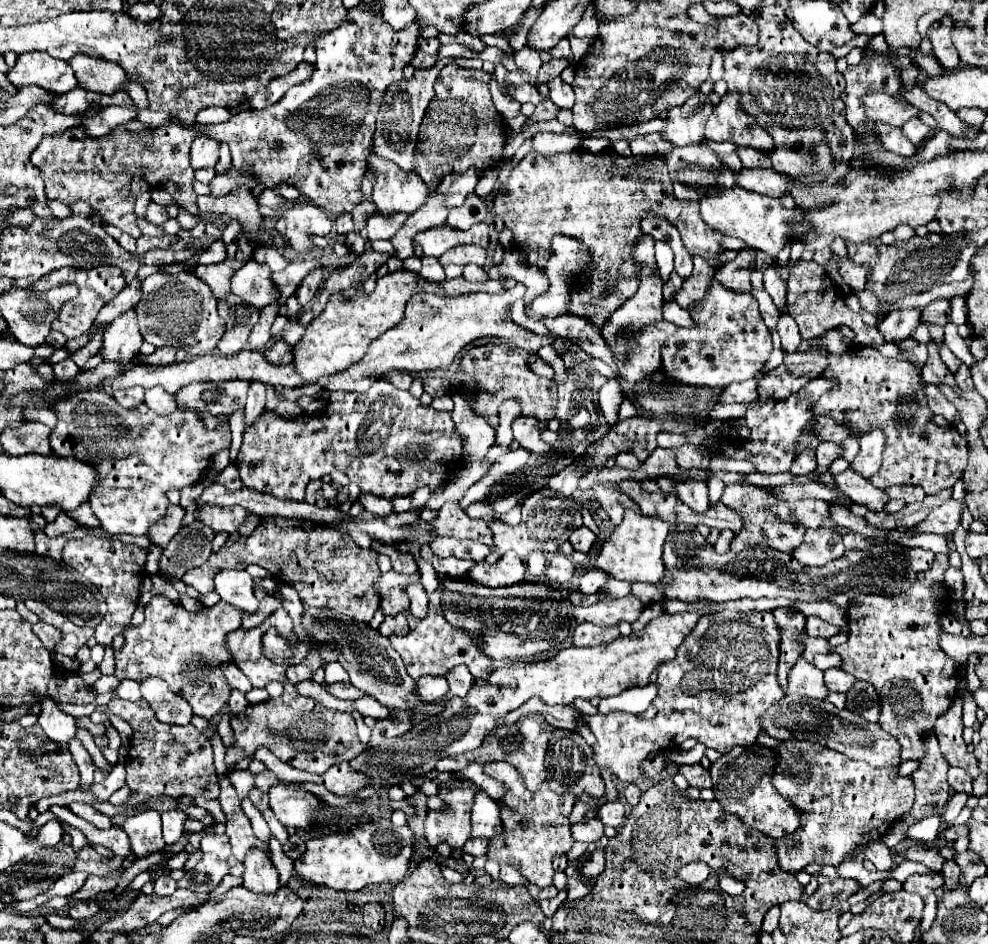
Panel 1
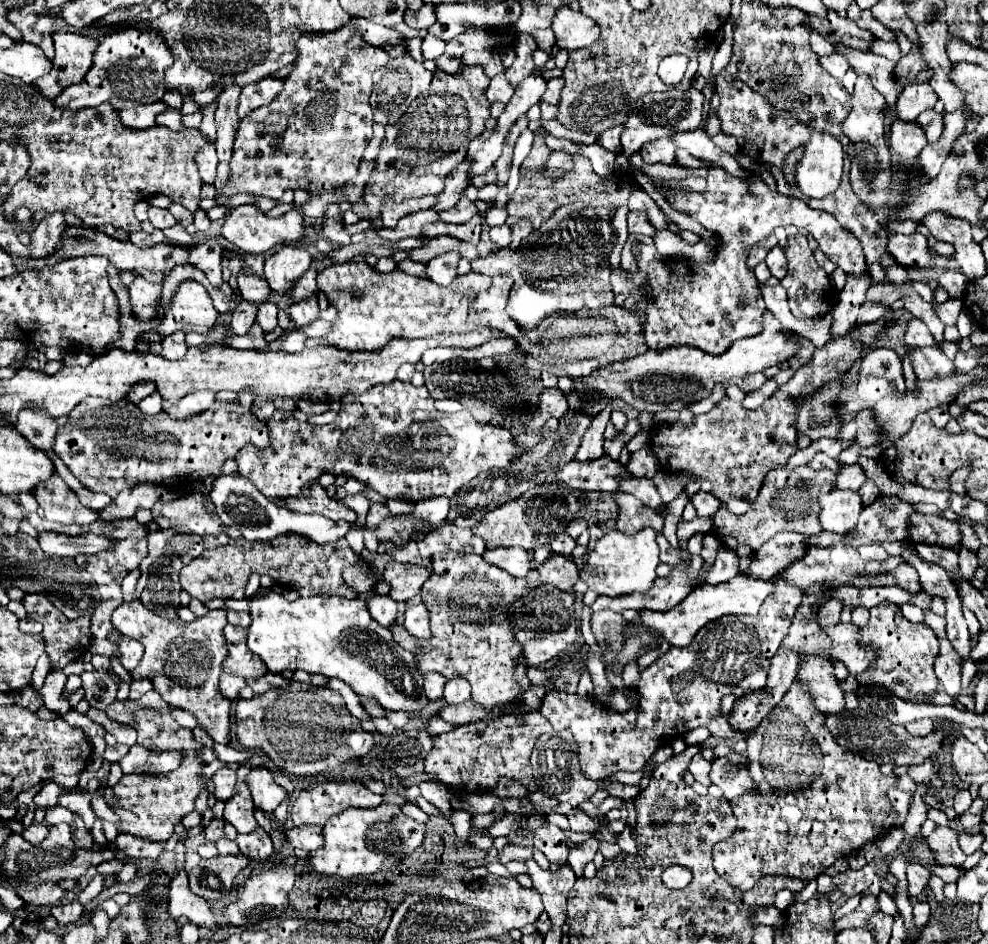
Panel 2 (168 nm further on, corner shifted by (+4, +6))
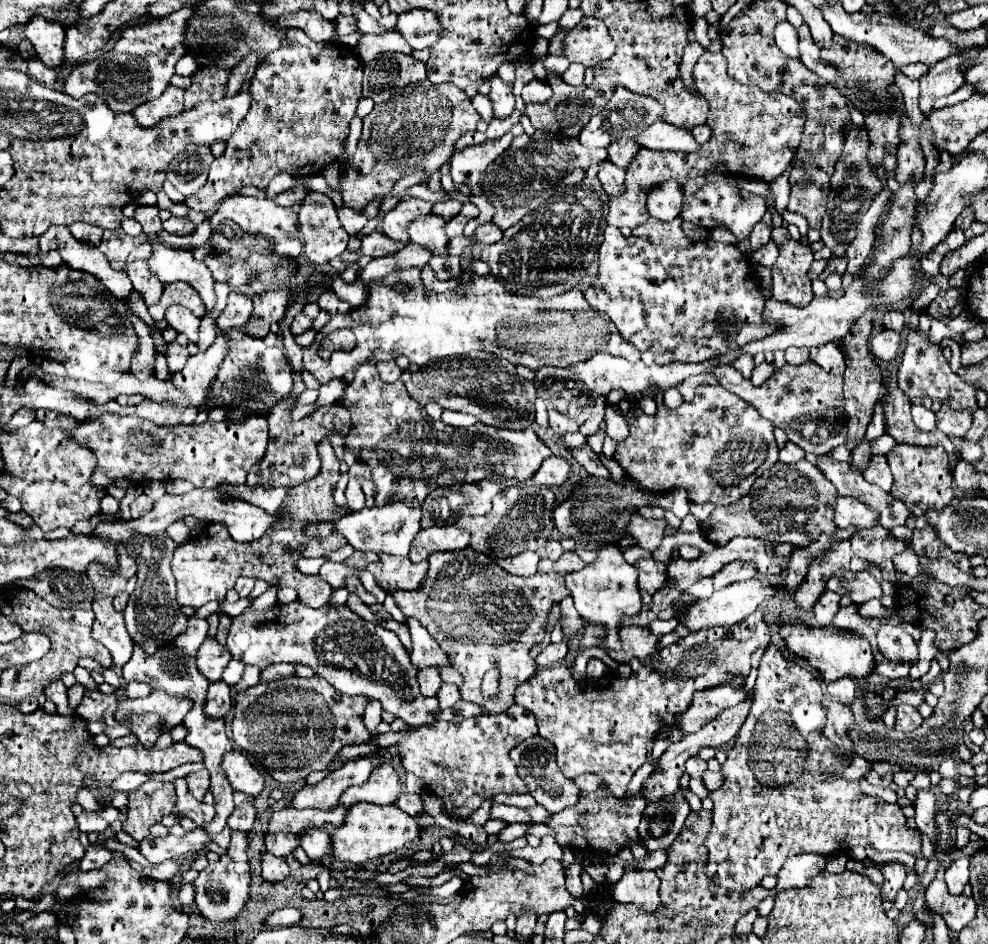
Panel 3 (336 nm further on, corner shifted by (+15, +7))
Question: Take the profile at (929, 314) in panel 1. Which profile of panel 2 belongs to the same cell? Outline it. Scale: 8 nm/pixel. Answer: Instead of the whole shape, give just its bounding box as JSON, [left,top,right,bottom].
[939,270,967,298]

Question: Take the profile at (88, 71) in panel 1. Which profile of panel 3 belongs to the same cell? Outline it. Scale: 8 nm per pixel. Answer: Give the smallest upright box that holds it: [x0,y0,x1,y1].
[26,17,64,69]

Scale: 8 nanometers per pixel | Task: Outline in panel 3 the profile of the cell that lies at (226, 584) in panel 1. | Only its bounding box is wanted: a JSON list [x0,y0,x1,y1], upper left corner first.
[226,599,440,727]

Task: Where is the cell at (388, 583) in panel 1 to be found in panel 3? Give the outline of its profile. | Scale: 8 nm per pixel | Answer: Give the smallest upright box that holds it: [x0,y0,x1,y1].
[368,554,428,591]

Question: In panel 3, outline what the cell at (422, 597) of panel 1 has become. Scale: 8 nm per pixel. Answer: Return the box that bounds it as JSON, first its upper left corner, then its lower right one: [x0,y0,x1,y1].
[406,617,448,669]

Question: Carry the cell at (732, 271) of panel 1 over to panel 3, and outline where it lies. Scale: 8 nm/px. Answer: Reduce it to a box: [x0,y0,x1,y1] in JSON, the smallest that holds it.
[750,223,770,251]

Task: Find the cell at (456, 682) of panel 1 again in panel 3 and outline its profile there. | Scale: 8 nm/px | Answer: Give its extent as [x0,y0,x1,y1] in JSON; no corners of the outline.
[438,683,460,709]

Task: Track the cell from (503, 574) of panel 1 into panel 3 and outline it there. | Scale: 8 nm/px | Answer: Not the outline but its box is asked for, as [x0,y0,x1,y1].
[496,551,540,577]

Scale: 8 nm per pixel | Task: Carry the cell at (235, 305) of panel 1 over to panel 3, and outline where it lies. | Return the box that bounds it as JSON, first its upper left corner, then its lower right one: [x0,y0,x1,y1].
[216,293,252,329]

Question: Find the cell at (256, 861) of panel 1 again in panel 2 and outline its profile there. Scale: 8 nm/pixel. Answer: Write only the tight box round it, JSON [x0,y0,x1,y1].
[235,826,275,860]

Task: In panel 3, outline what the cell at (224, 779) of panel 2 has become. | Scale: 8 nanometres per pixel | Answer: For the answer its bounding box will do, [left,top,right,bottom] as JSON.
[186,769,210,801]

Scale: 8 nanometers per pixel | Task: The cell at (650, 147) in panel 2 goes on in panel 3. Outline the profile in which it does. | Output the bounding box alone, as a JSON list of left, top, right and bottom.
[608,139,642,169]

